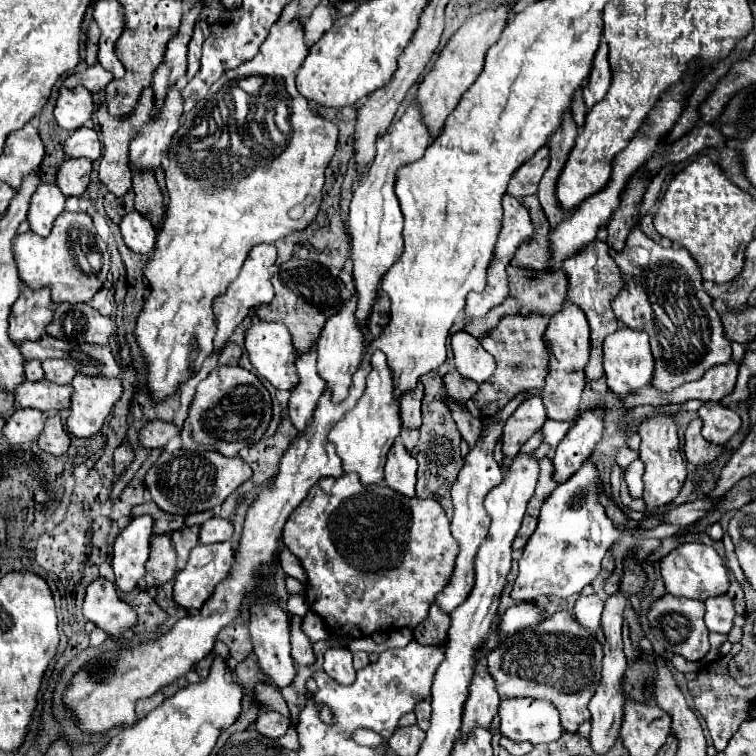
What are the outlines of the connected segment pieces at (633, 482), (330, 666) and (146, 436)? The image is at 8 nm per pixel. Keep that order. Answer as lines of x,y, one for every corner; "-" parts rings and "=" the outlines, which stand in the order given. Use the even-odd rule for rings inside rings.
637,458
637,460
633,460
633,462
627,466
624,475
629,494
631,494
633,498
642,497
643,480
641,480
641,476
643,476
643,462
=
329,648
325,652
323,670
339,684
351,684
355,680
353,654
347,648
=
163,420
147,422
139,432
139,440
145,448
163,448
175,436
179,436
179,428

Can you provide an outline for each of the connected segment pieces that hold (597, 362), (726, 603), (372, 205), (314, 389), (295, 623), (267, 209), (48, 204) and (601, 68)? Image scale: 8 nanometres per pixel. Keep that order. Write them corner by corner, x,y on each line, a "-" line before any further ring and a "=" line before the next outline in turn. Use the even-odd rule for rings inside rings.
595,240
583,252
569,258
563,264
563,272
567,274
567,282
569,282
567,298
583,308
583,312
589,320
589,326
591,326
591,358
589,358
589,364
585,366
585,378
599,380
599,378
603,378
603,352
601,352
603,340
607,334
617,330
617,318
611,310
611,300
617,296
617,292
623,286
619,268
609,254
607,242
=
723,594
721,598
707,598
705,600
707,612
704,615
705,624
709,632
721,632
721,634
729,634
731,626
733,626
733,602
727,594
=
413,102
409,110
389,126
389,130
377,140
377,154
369,168
369,174
359,180
349,214
351,226
351,248
349,258
353,260
353,280
359,294
357,320
365,326
371,314
371,306
377,300
379,282
385,272
397,262
403,250
403,214
395,194
395,174
399,168
419,160
429,146
429,132
421,122
421,112
=
311,346
309,352
297,352
295,366
297,366
299,382
297,382
295,390
291,390
289,416
299,432
305,430
305,426
311,422
317,400
319,400
321,392
325,390
325,380
319,378
317,368
315,368
315,360
317,360
315,346
=
293,616
293,620
291,620
291,658
293,658
295,666
311,666
315,662
311,642
301,630
299,616
=
287,24
283,28
273,26
255,58
220,77
221,82
253,75
283,80
289,94
291,138
289,146
285,146
273,162
261,164
261,160
257,160
253,164
257,168
253,170
239,166
233,168
235,172
223,174
223,178
241,178
247,170
243,180
221,182
217,174
209,170
207,178
201,182
187,178
183,182
181,166
177,166
173,158
167,158
165,186
169,204
157,236
157,246
143,268
143,274
149,280
149,296
145,298
133,330
147,368
147,388
153,402
163,402
167,396
175,394
213,352
213,336
217,330
217,322
211,316
213,298
221,296
229,282
237,278
249,250
263,242
277,242
295,230
305,230
319,212
325,184
323,172
335,154
339,130
329,120
317,116
295,88
297,66
303,64
307,52
301,24
-
193,344
197,346
199,356
191,366
=
39,184
27,212
27,222
31,232
37,236
49,236
53,220
63,212
65,196
57,184
=
601,44
597,48
597,52
595,52
595,60
593,60
593,68
591,68
591,74
589,74
589,82
587,82
587,86
583,86
583,102
585,102
587,108
593,108
609,92
611,68
609,68
607,54
609,54
607,44

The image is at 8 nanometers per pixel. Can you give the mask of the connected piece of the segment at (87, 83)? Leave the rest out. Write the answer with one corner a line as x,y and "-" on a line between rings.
93,66
93,68
77,74
77,82
83,84
85,88
89,88
89,90
91,90
91,88
97,88
97,86
109,84
111,78
113,78
113,76
111,76
109,72
105,72
101,66

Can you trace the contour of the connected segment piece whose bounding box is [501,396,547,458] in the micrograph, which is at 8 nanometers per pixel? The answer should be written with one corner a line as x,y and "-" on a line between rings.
527,398
505,422
503,428
503,454
513,458
519,454
521,446
545,424
547,412
541,398

